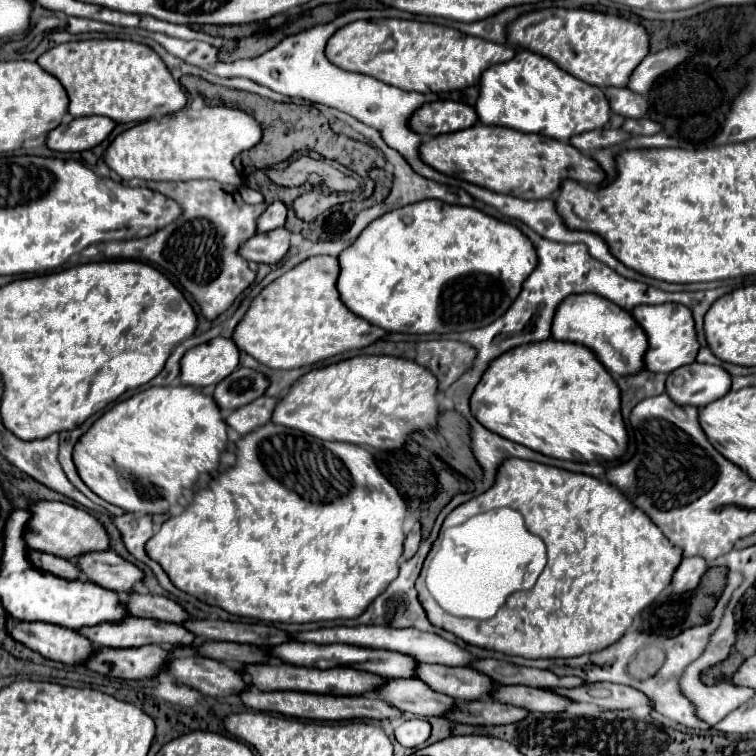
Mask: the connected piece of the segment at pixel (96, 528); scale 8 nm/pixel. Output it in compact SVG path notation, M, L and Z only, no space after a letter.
M48 500L36 502L30 510L32 510L32 522L28 522L26 542L28 542L28 546L32 546L32 550L54 554L54 556L66 558L70 562L76 562L78 556L88 554L88 552L110 550L108 532L86 510L64 504L64 502L48 502Z

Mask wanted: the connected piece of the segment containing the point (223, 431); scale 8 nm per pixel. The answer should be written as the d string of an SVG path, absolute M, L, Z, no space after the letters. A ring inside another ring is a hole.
M152 386L148 390L142 390L134 396L130 396L128 400L122 400L118 404L114 404L108 412L104 412L94 424L92 428L76 442L74 446L74 464L78 468L78 474L80 478L84 480L84 484L96 492L100 498L104 498L106 502L114 504L114 506L120 506L122 510L126 512L142 512L142 514L166 514L170 510L170 506L178 504L178 498L182 496L182 492L186 488L192 488L194 482L200 478L200 474L210 474L212 470L218 468L220 464L220 454L226 450L228 446L228 424L224 422L222 414L220 414L220 408L218 404L214 402L212 396L206 396L202 394L198 388L194 386Z

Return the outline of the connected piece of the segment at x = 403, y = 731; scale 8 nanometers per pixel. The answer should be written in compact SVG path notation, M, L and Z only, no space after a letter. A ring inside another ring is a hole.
M422 718L404 720L404 722L400 722L398 728L394 728L394 736L404 748L418 748L428 740L430 724Z

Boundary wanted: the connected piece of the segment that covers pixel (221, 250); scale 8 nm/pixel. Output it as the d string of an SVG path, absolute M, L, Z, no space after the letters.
M188 180L188 182L144 182L148 188L166 194L168 198L172 198L174 202L180 204L182 214L176 222L168 224L166 228L158 230L152 236L146 238L138 238L138 240L126 240L126 242L102 242L98 248L100 252L110 258L110 260L148 260L160 268L164 268L164 272L168 276L174 276L200 304L202 314L208 320L214 320L216 316L220 316L222 312L226 312L234 300L256 280L256 274L248 268L248 260L244 260L238 250L244 244L244 240L252 238L258 230L256 230L256 222L260 218L260 214L266 210L266 204L246 204L240 198L238 188L228 188L216 180Z

